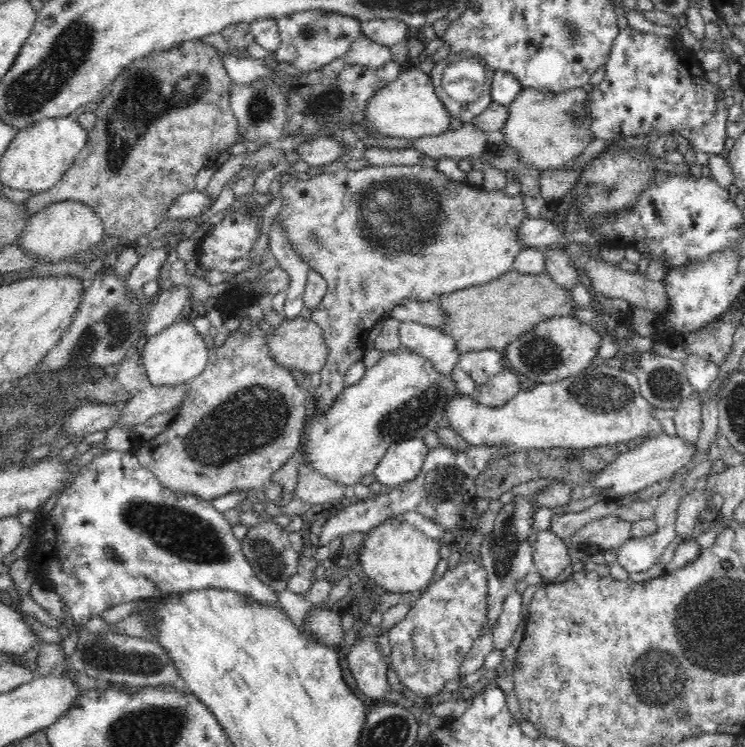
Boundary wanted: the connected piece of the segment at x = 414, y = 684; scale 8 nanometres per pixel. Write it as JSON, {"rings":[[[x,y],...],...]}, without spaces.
{"rings":[[[468,561],[446,571],[414,604],[404,620],[389,629],[393,669],[405,692],[421,701],[438,695],[448,680],[460,677],[459,668],[486,622],[486,571]]]}

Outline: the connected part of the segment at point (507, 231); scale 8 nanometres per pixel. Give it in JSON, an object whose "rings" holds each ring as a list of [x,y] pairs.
{"rings":[[[422,162],[412,164],[412,166],[386,165],[386,166],[367,166],[360,170],[340,169],[336,172],[325,172],[310,177],[309,179],[285,179],[281,184],[281,193],[283,196],[283,207],[279,212],[281,223],[285,226],[285,232],[291,247],[297,252],[301,258],[305,258],[305,262],[309,263],[317,273],[320,273],[327,282],[327,293],[323,301],[311,311],[310,319],[322,329],[322,339],[328,345],[328,356],[326,356],[326,364],[321,370],[321,385],[316,388],[314,396],[318,411],[326,411],[338,398],[338,394],[344,390],[346,384],[346,372],[356,360],[364,358],[366,346],[371,343],[371,337],[375,333],[375,325],[384,312],[390,313],[392,306],[400,304],[402,300],[411,298],[412,300],[430,300],[434,301],[436,296],[440,294],[448,294],[454,290],[466,289],[471,286],[481,285],[495,278],[500,278],[501,274],[510,271],[516,256],[524,249],[530,249],[521,242],[521,234],[519,230],[523,220],[527,217],[524,207],[522,194],[509,196],[505,189],[487,190],[483,185],[476,186],[468,182],[450,179],[445,173],[436,169],[435,166],[428,167]]]}

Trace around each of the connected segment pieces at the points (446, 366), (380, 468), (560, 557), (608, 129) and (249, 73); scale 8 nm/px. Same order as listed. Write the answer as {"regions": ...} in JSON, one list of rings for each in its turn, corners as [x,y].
{"regions":[[[[401,322],[399,337],[403,348],[408,348],[432,363],[442,375],[450,375],[457,366],[459,354],[454,339],[441,330],[419,322]]],[[[420,438],[393,445],[381,458],[373,475],[386,489],[411,482],[421,472],[429,449]]],[[[550,530],[536,532],[536,544],[533,547],[533,562],[538,567],[541,578],[553,581],[566,566],[573,563],[564,540]]],[[[633,28],[620,29],[606,62],[603,81],[589,92],[588,111],[591,119],[590,131],[594,137],[618,140],[629,136],[647,137],[650,128],[658,128],[664,134],[673,128],[686,138],[691,146],[700,152],[720,154],[724,152],[726,140],[726,116],[729,100],[722,99],[718,84],[708,83],[705,71],[697,61],[697,55],[684,46],[680,37],[665,38],[650,32],[640,32]]],[[[216,49],[216,52],[233,82],[248,84],[248,82],[254,82],[254,80],[262,79],[263,77],[275,76],[274,72],[267,68],[267,64],[264,64],[261,59],[240,58],[240,56],[224,53],[218,49]]]]}

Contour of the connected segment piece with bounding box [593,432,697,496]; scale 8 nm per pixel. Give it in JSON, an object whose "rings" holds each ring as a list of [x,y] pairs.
{"rings":[[[662,432],[659,436],[648,436],[644,438],[644,442],[640,445],[631,445],[631,448],[626,453],[620,453],[618,459],[609,466],[606,466],[596,482],[596,489],[610,489],[614,496],[622,496],[627,493],[636,493],[654,484],[670,479],[672,476],[693,458],[696,453],[695,446],[685,444],[677,436],[668,436]]]}

